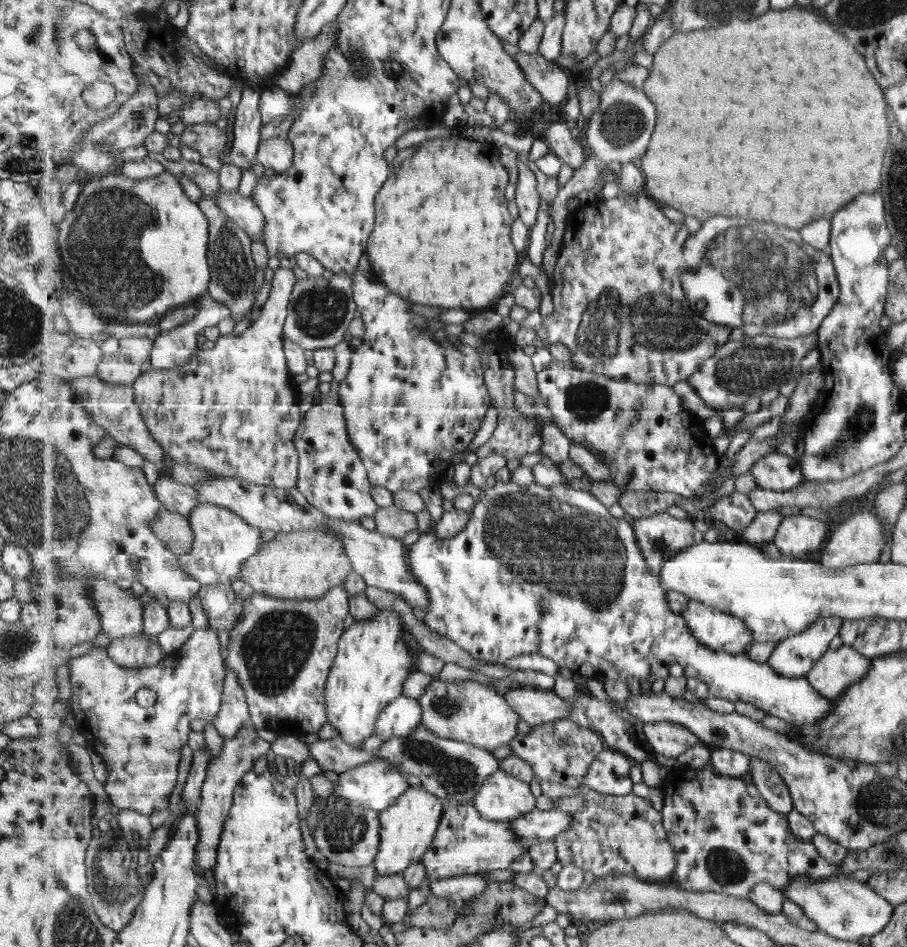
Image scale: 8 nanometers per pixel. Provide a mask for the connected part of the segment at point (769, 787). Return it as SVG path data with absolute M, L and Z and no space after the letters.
M751 758L752 782L766 798L773 811L789 815L794 810L794 800L781 774L767 762Z

